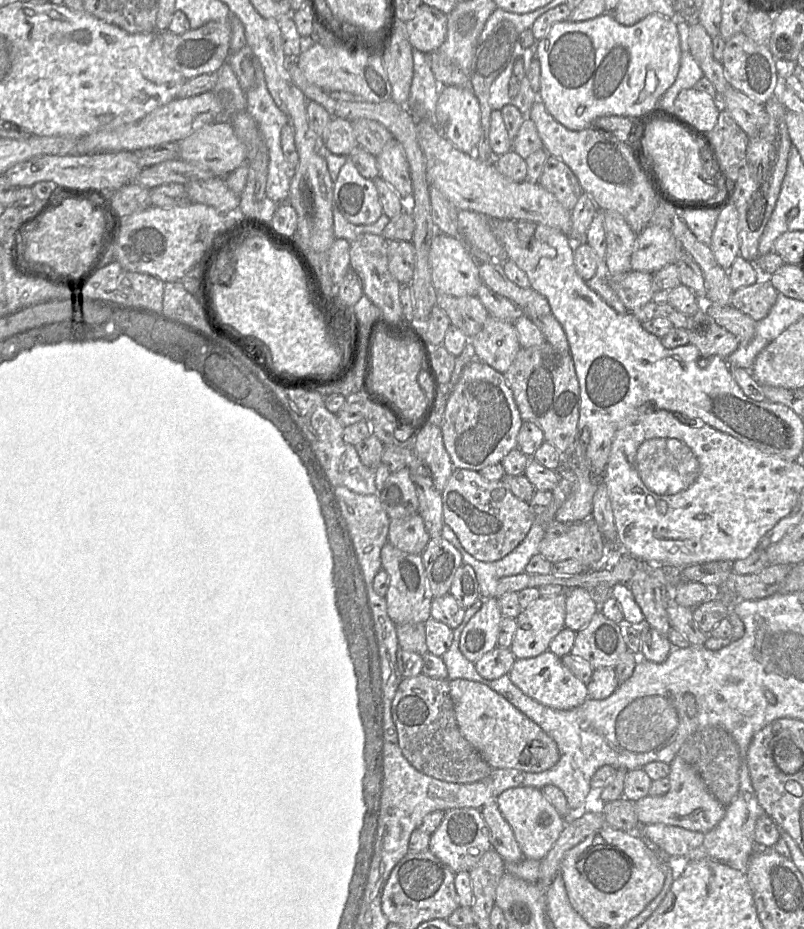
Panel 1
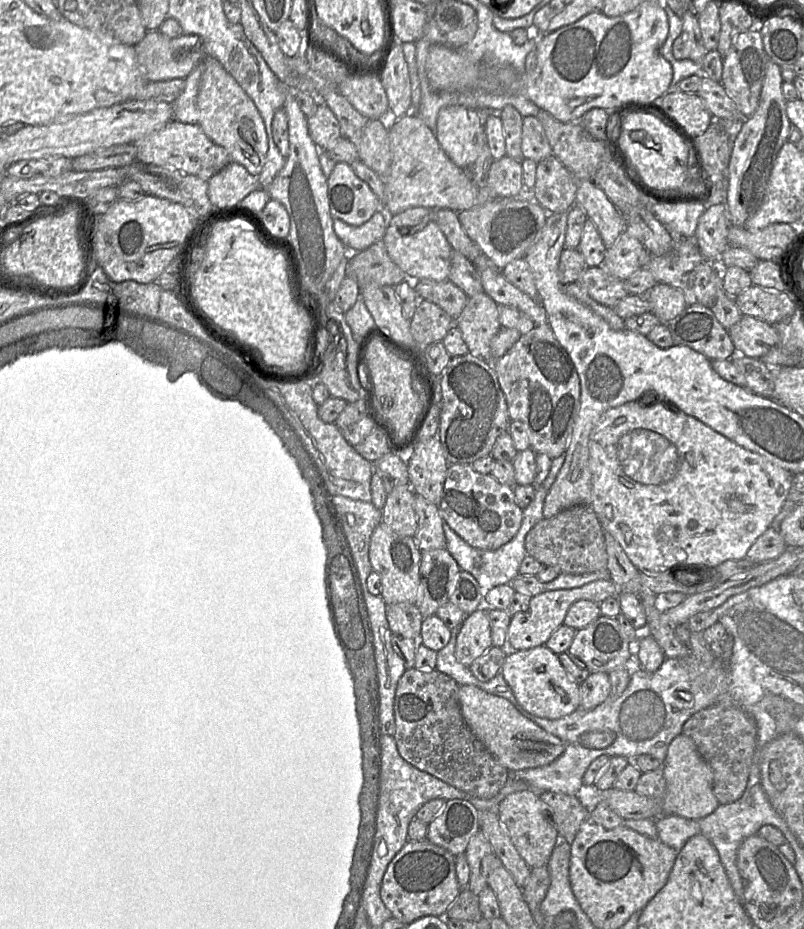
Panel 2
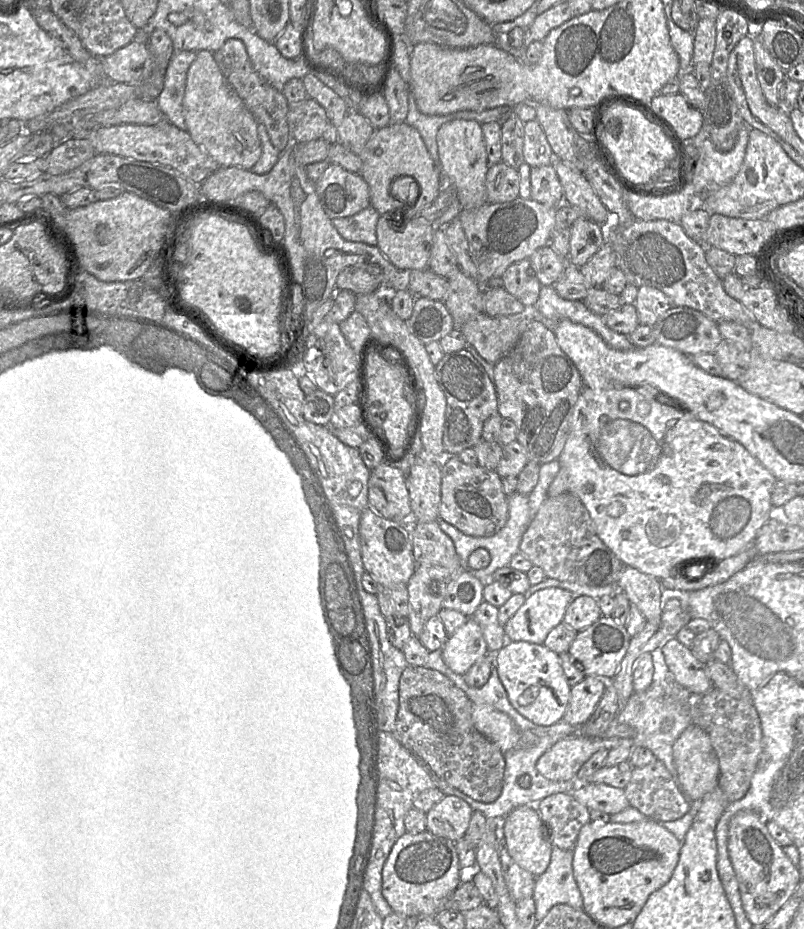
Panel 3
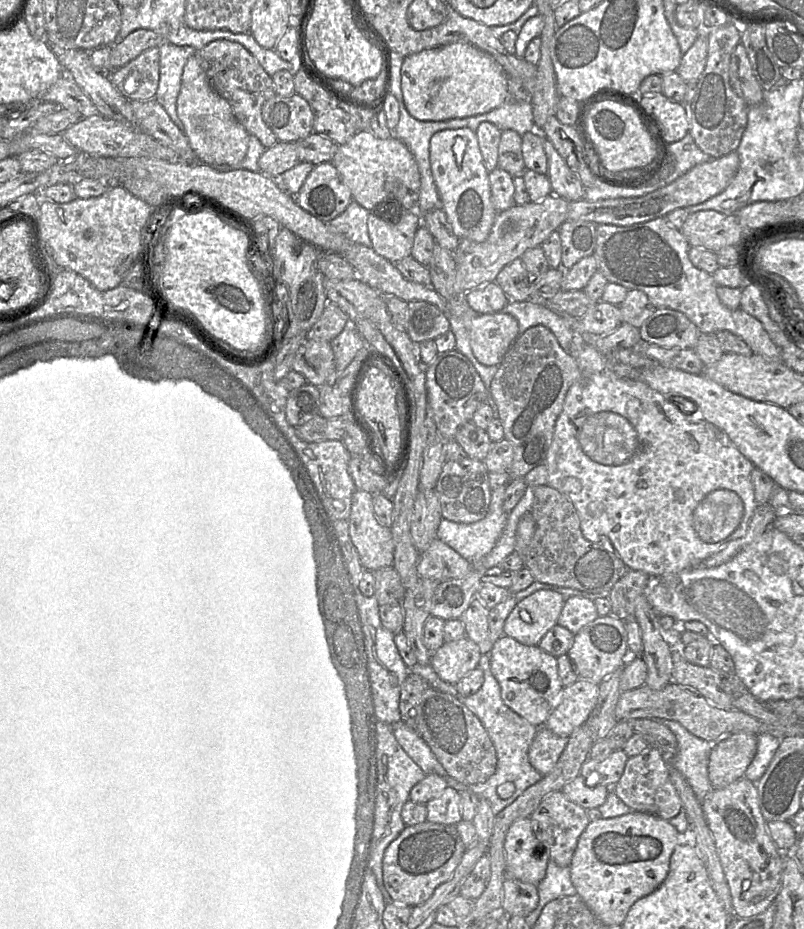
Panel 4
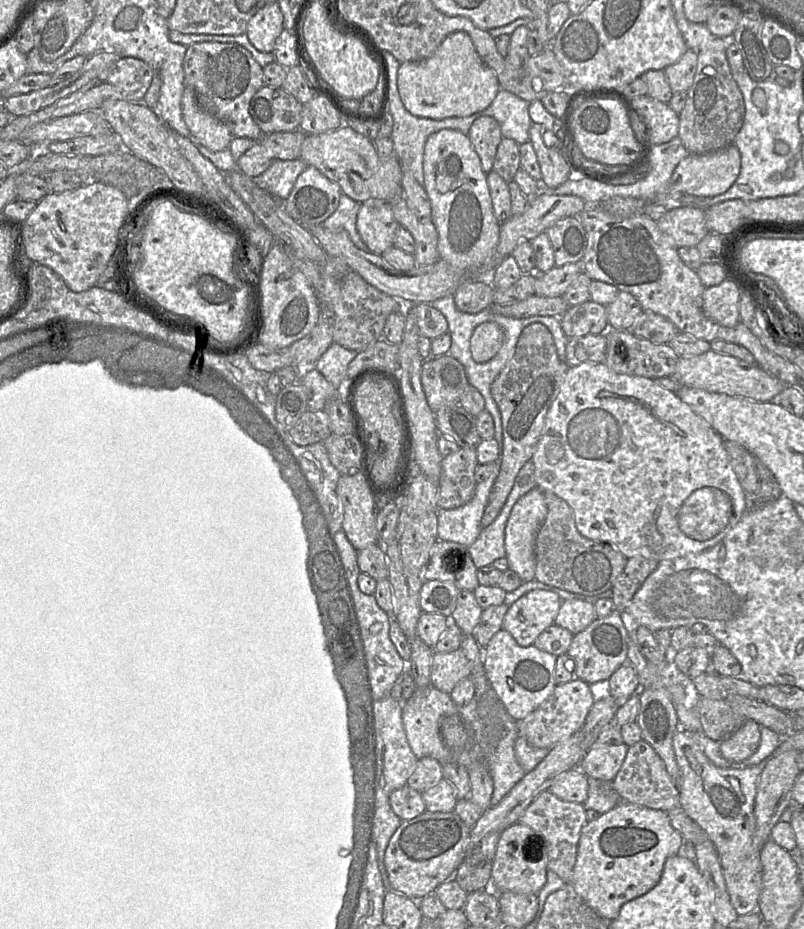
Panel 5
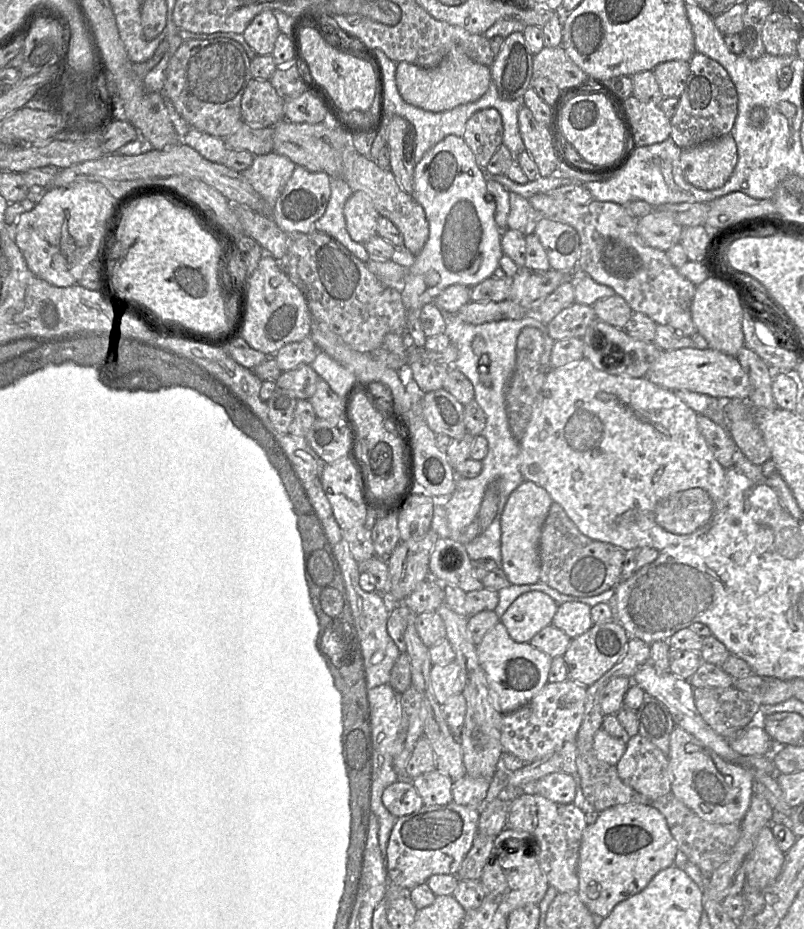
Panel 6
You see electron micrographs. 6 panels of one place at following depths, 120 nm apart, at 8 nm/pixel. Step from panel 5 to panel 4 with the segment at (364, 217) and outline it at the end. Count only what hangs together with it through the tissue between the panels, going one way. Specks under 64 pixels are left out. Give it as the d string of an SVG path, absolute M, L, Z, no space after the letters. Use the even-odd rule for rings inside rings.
M387 199L376 206L367 219L373 250L386 260L397 261L411 256L414 236L422 225L417 211L407 211L395 200Z

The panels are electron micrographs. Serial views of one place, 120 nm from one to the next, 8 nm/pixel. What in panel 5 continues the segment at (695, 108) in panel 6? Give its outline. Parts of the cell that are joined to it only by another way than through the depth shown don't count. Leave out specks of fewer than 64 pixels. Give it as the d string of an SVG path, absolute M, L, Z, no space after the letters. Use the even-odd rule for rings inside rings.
M733 35L715 37L698 49L696 74L687 91L685 107L679 114L678 137L690 154L711 153L729 146L743 125L744 99L732 76L726 54L730 43L734 43Z

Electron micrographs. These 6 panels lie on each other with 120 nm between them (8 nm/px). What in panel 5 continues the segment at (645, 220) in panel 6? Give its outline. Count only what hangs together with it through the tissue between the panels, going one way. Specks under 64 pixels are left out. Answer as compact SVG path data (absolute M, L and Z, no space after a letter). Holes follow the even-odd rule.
M695 207L674 208L657 224L677 247L695 247L709 233L704 211Z

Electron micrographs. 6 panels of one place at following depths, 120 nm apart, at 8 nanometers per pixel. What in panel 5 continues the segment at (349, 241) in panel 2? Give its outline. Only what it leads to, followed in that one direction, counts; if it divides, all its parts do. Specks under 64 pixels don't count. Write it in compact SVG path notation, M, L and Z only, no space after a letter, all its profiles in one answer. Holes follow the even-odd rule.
M342 193L339 205L332 215L330 215L321 225L327 229L344 229L349 234L352 242L361 250L370 252L368 246L361 239L357 228L356 220L361 203L353 200Z

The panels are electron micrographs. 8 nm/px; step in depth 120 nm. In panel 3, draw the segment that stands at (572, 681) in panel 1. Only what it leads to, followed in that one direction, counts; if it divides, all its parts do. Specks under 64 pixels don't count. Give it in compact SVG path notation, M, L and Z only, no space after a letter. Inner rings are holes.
M507 640L493 657L509 702L519 714L539 726L550 726L563 719L571 686L566 680L557 653L543 644Z

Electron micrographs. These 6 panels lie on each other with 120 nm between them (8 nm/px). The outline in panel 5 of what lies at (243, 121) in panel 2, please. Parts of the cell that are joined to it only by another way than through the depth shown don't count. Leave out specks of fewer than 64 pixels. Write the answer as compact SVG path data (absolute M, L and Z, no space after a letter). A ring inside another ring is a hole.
M184 87L181 110L190 134L200 144L211 151L229 148L230 142L234 138L233 134L225 124L200 107L191 87Z

